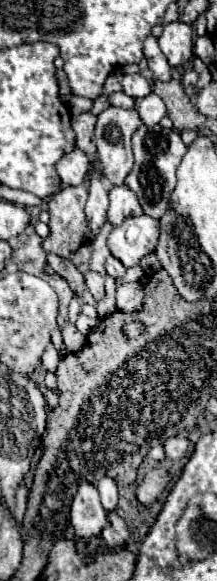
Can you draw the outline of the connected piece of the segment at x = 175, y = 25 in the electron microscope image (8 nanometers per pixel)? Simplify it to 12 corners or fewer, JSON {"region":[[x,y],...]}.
{"region":[[164,26],[158,44],[172,68],[192,60],[192,28]]}

